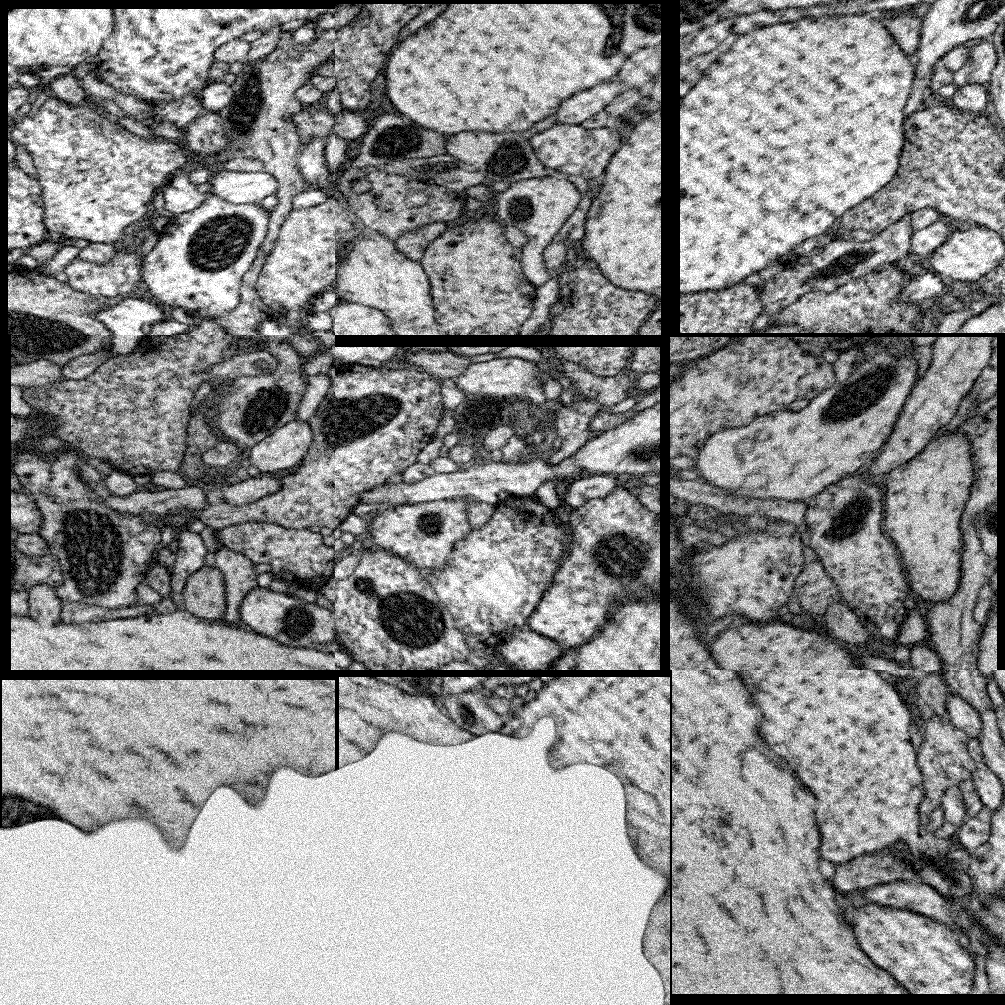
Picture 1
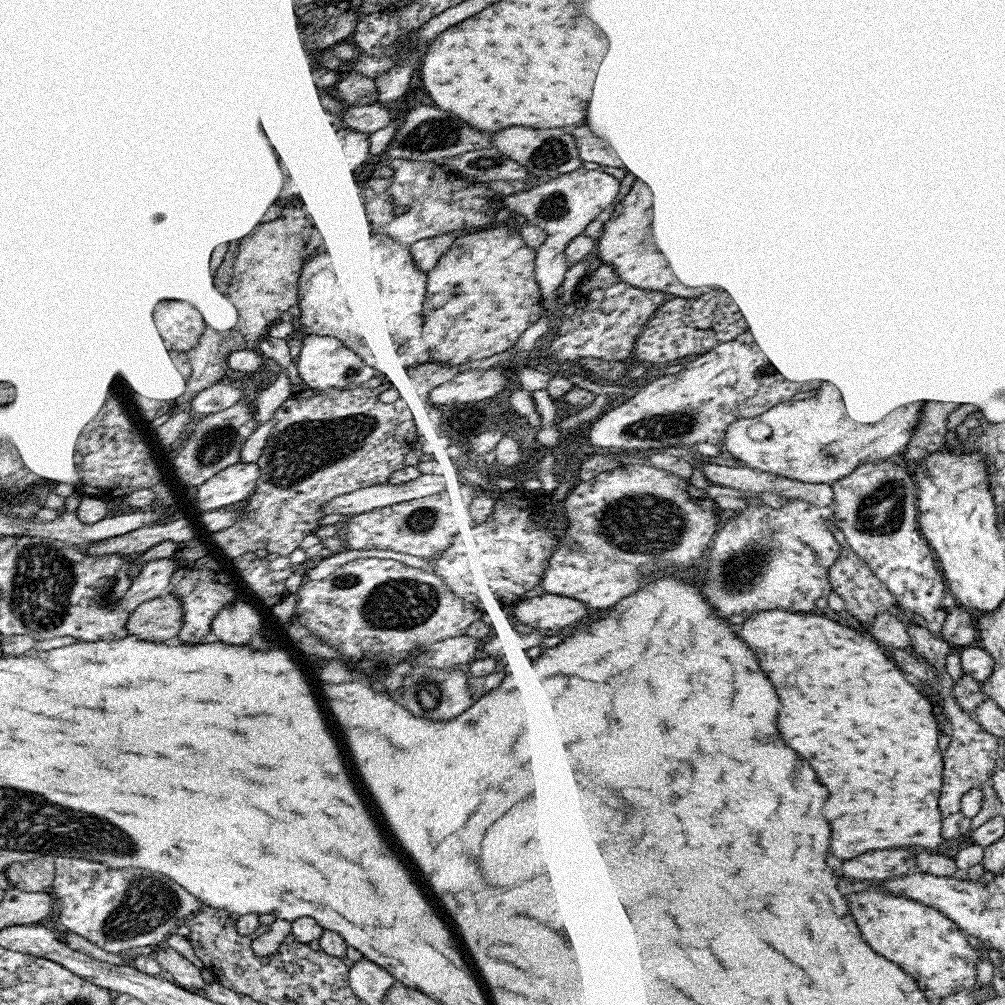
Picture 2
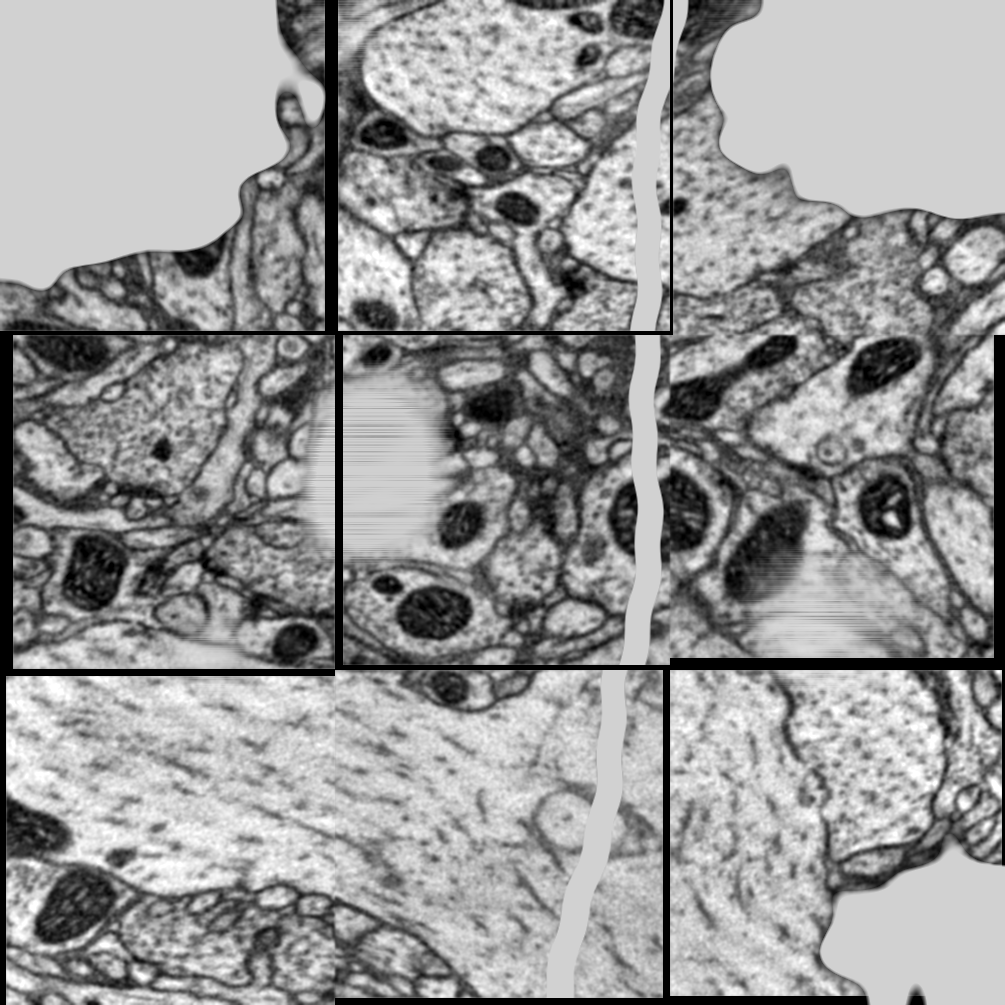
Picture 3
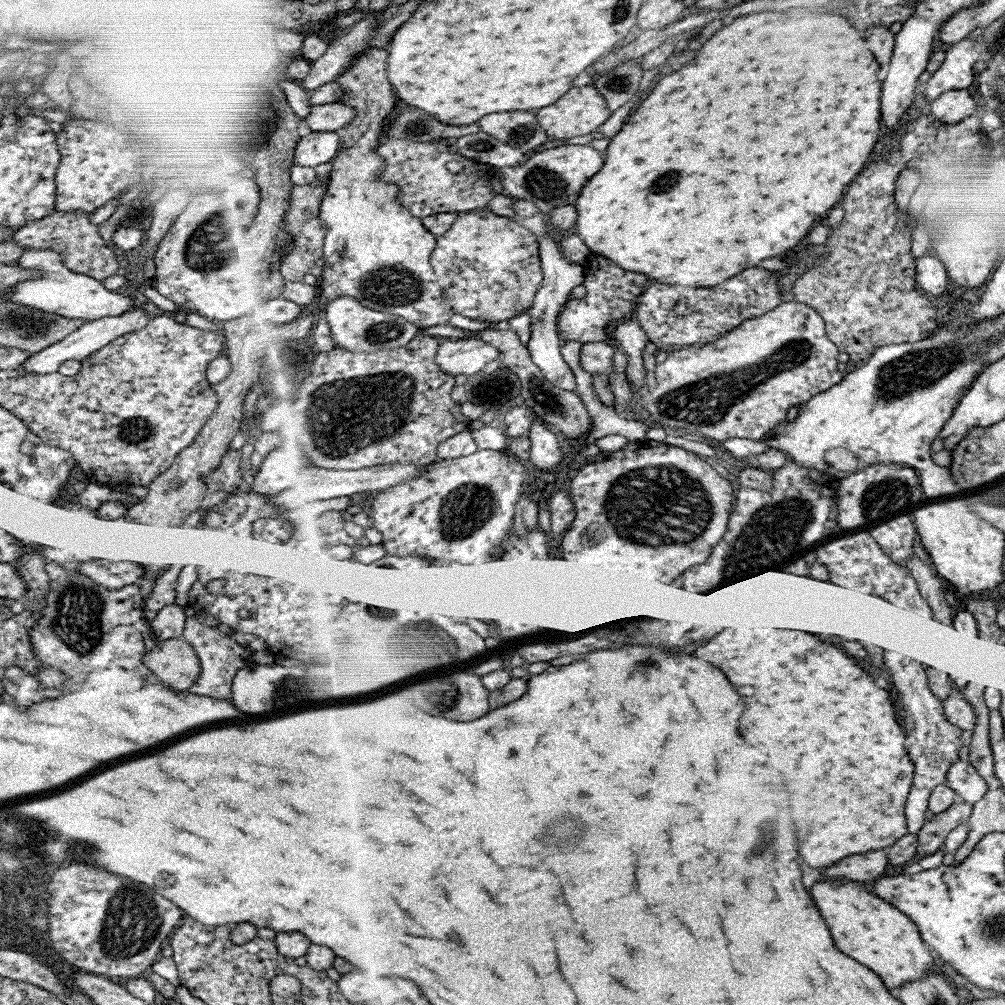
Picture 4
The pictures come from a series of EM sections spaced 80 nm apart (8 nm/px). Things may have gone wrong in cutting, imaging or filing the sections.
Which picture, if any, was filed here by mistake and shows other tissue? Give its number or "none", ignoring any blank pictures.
none

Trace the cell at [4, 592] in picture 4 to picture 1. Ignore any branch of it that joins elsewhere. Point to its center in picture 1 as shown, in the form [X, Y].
[21, 511]

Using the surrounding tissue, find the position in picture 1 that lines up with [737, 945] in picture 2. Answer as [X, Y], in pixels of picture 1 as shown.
[738, 961]

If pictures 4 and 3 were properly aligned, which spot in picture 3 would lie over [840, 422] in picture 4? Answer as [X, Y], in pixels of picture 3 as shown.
[829, 409]

